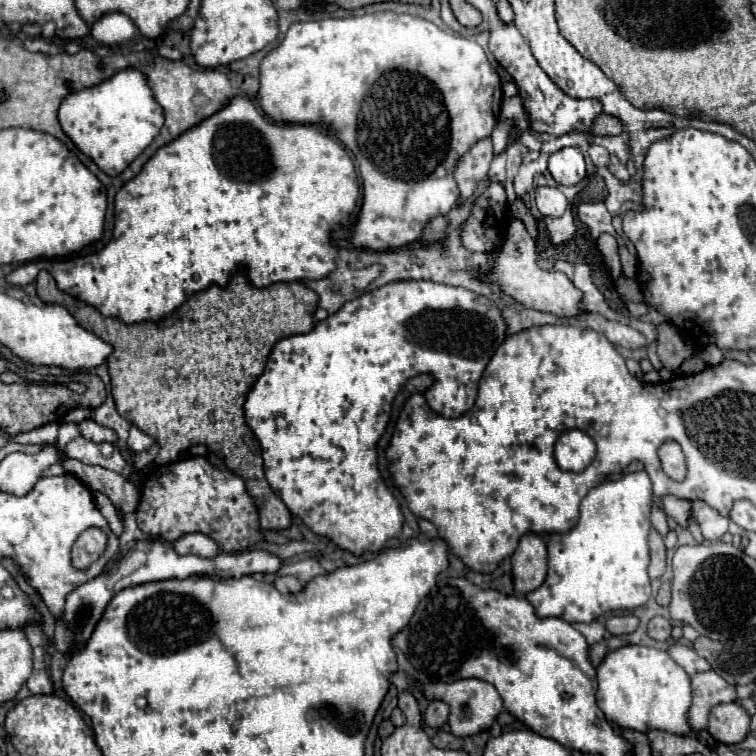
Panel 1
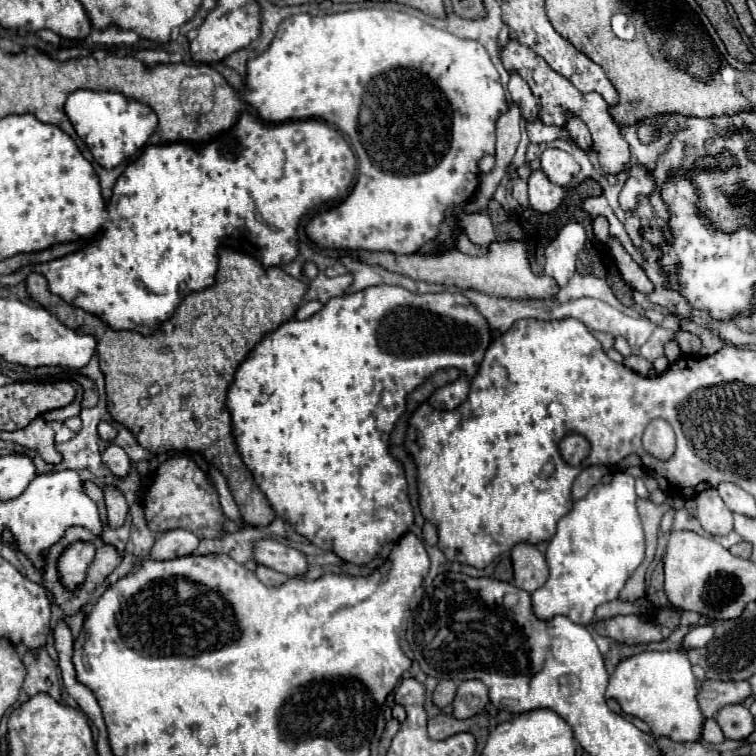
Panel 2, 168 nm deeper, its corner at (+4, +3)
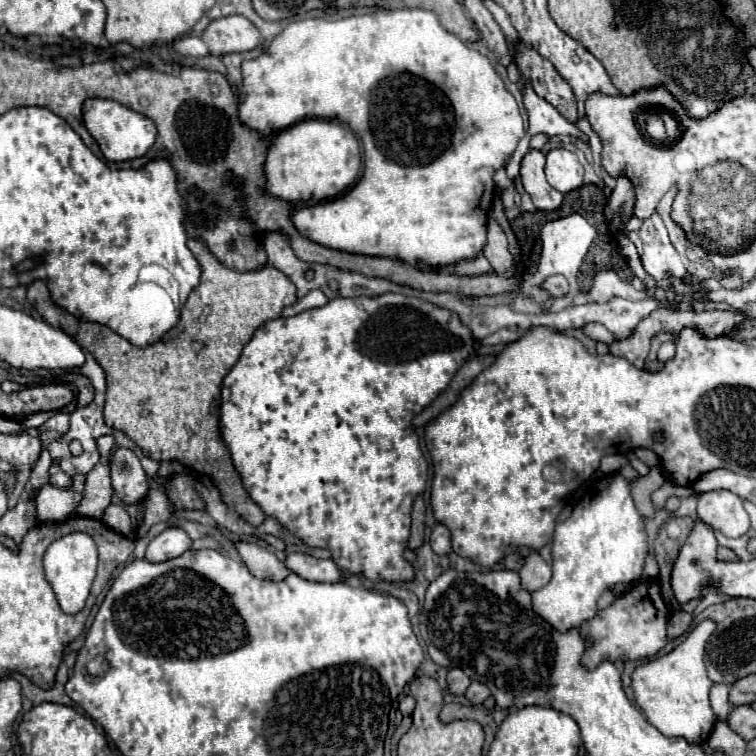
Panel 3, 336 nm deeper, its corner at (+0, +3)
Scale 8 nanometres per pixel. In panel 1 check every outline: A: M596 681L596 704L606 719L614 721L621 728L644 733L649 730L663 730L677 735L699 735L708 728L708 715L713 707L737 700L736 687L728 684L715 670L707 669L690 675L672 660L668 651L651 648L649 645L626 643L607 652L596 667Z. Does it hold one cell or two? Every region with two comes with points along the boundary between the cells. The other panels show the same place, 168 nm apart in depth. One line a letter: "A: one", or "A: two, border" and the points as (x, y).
A: two, border (690, 675), (691, 702), (688, 707), (686, 720), (691, 733)

